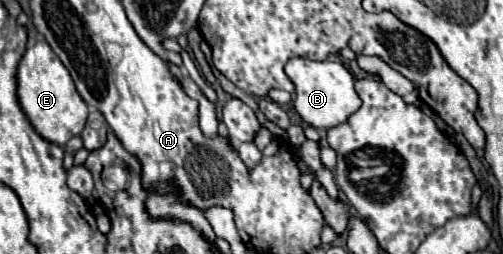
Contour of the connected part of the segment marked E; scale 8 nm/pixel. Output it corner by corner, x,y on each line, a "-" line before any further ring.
37,41
33,47
25,51
17,65
17,97
23,113
35,127
35,131
59,145
65,147
67,141
73,135
79,135
87,121
87,105
81,99
81,95
75,89
75,83
65,69
65,65
59,61
59,57
51,51
47,41

